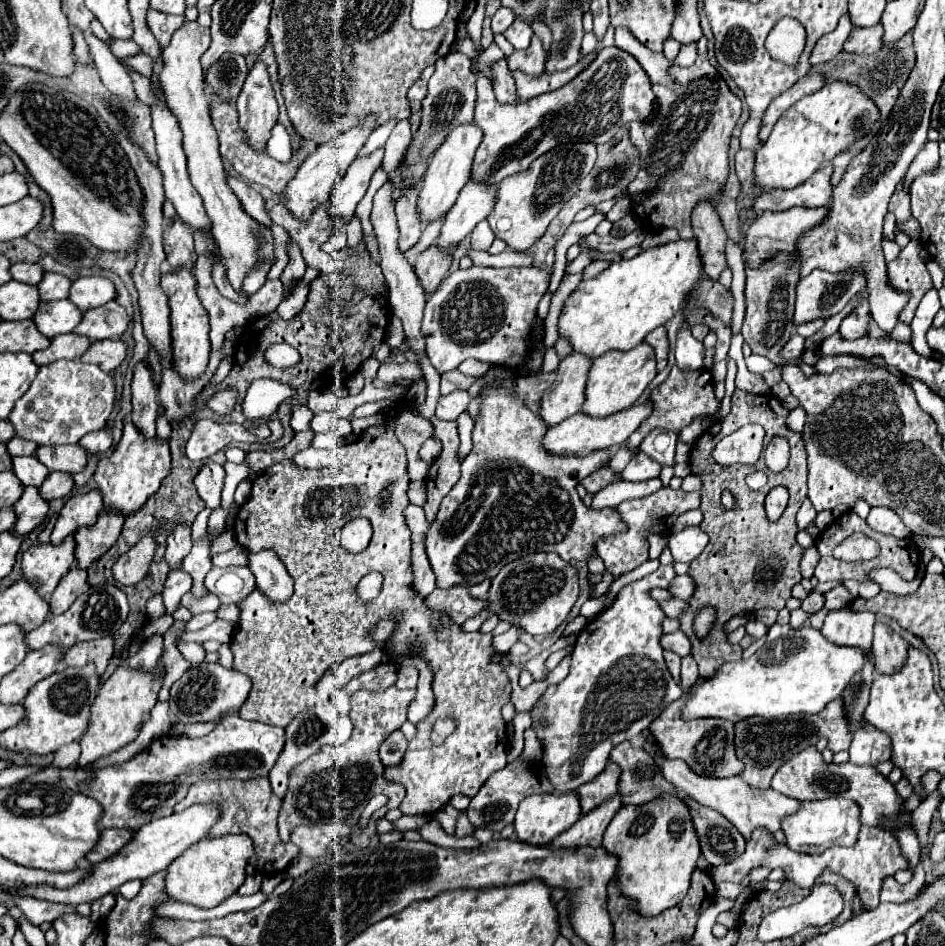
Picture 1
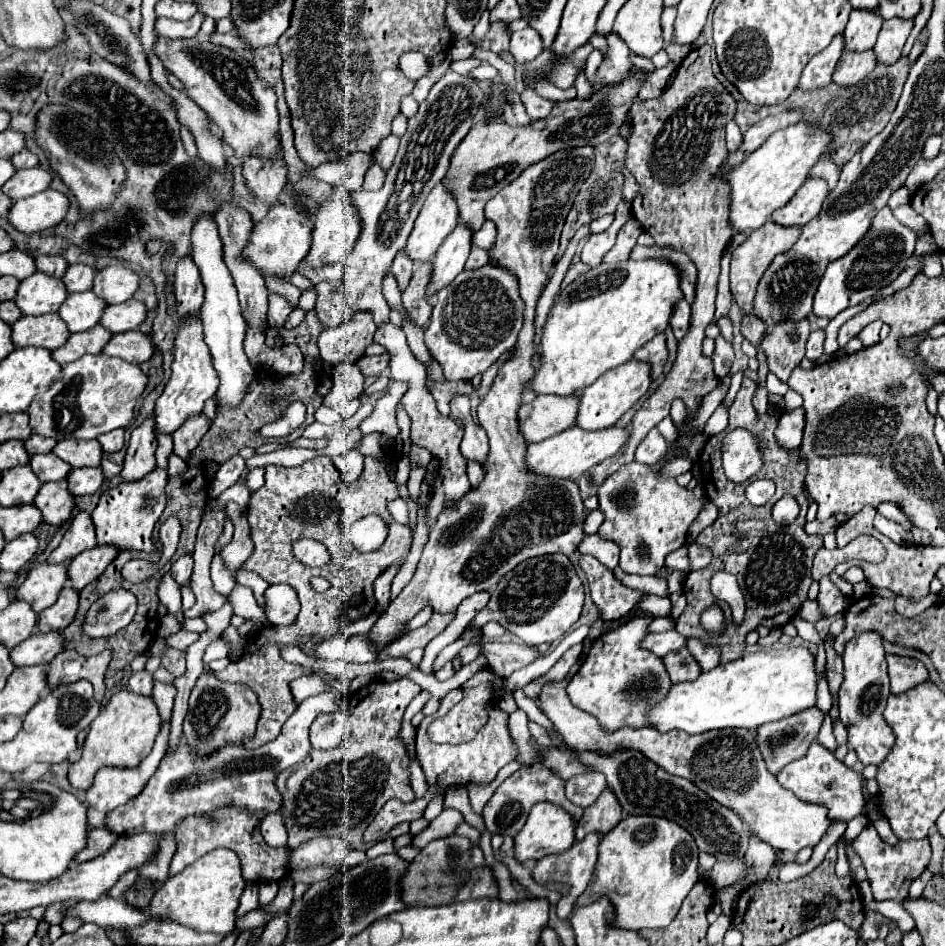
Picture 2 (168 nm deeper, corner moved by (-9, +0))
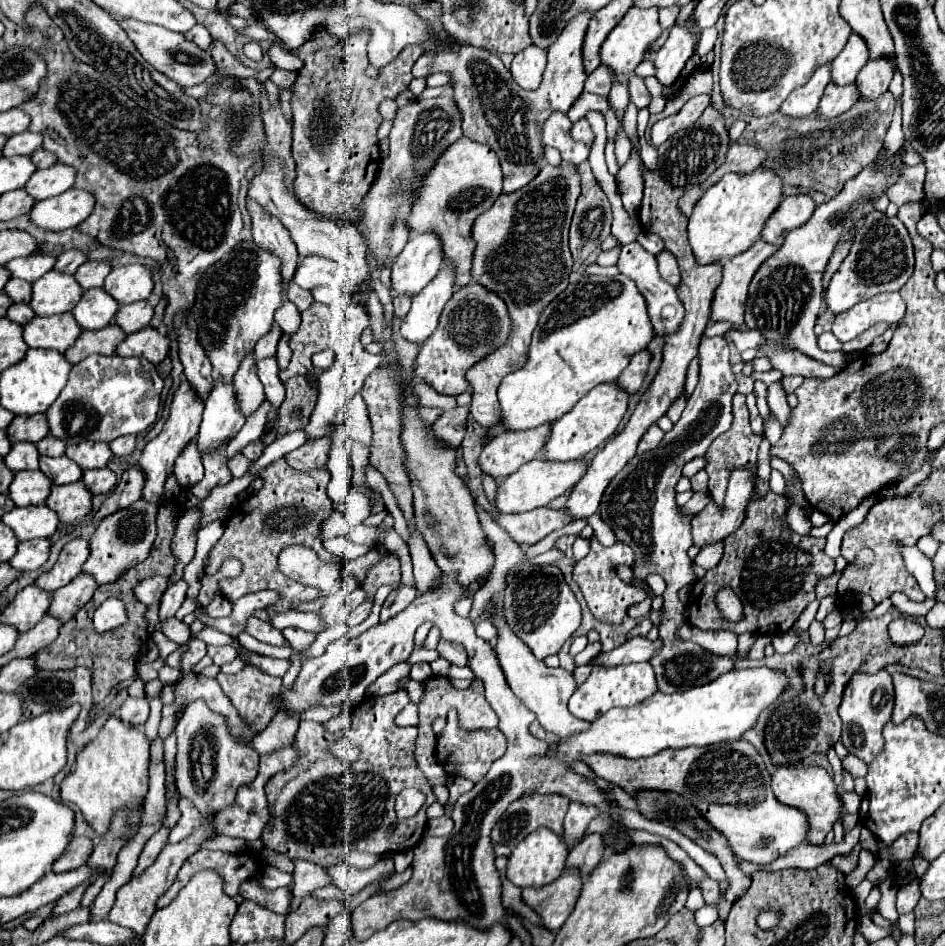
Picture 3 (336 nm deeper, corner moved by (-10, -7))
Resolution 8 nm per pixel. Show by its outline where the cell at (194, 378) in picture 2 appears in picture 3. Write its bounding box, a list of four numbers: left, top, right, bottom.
[140,380,204,504]

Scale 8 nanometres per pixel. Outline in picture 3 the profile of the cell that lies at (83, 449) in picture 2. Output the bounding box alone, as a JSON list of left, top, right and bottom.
[66,442,112,470]

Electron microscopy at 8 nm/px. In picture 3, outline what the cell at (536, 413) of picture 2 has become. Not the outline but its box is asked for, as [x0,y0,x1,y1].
[478,424,552,478]

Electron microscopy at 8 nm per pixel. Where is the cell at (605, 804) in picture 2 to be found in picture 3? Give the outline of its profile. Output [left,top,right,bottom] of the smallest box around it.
[566,834,606,874]

